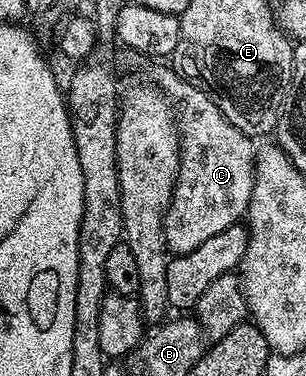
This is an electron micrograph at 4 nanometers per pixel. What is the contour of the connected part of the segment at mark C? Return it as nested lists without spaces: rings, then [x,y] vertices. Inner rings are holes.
[[[174,70],[161,72],[157,83],[177,108],[179,125],[179,176],[163,218],[163,232],[168,252],[184,255],[246,216],[253,193],[257,147],[251,144],[252,136],[233,126],[206,93]]]

